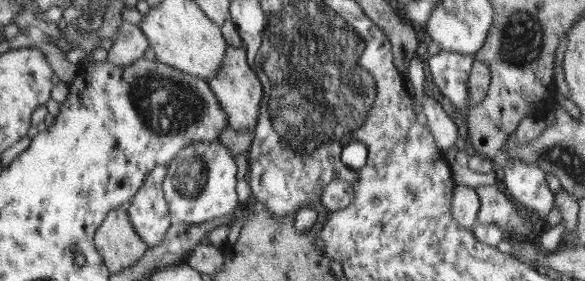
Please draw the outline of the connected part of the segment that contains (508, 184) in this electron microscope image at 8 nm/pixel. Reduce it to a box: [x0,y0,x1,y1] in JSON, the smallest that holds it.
[502,158,555,220]

